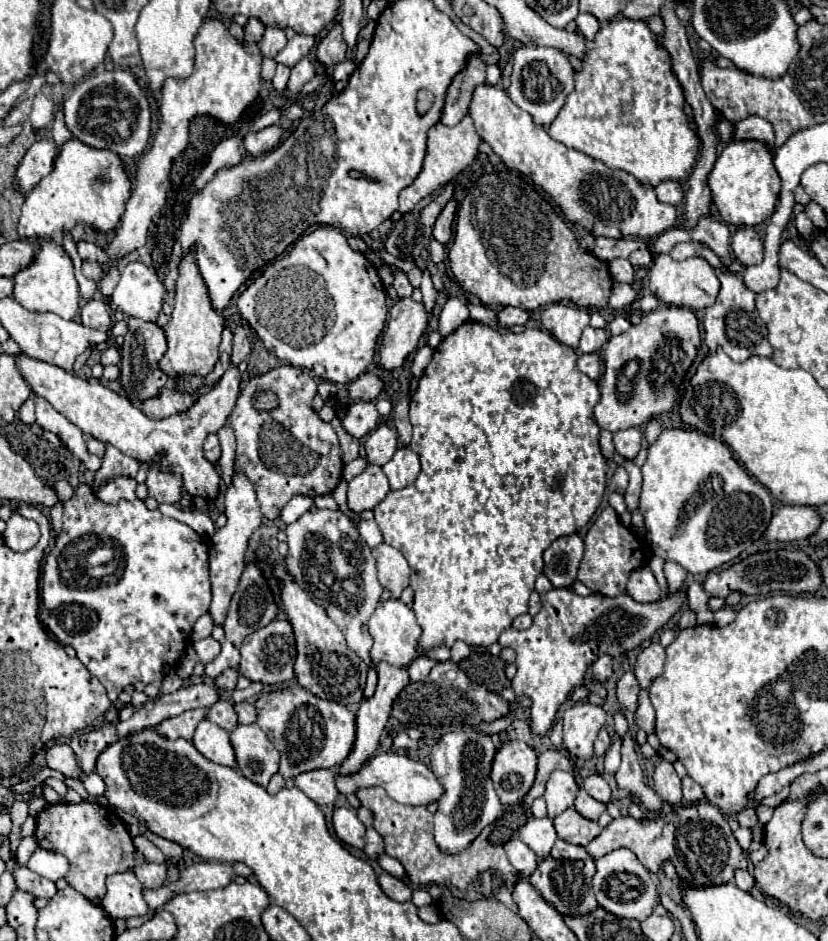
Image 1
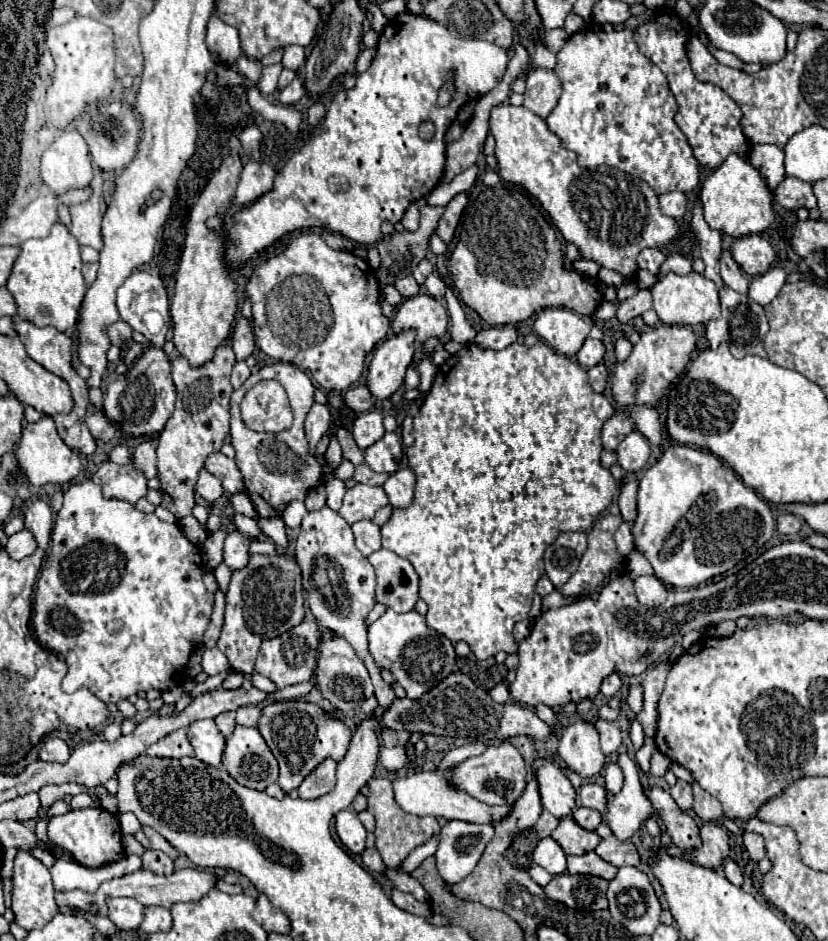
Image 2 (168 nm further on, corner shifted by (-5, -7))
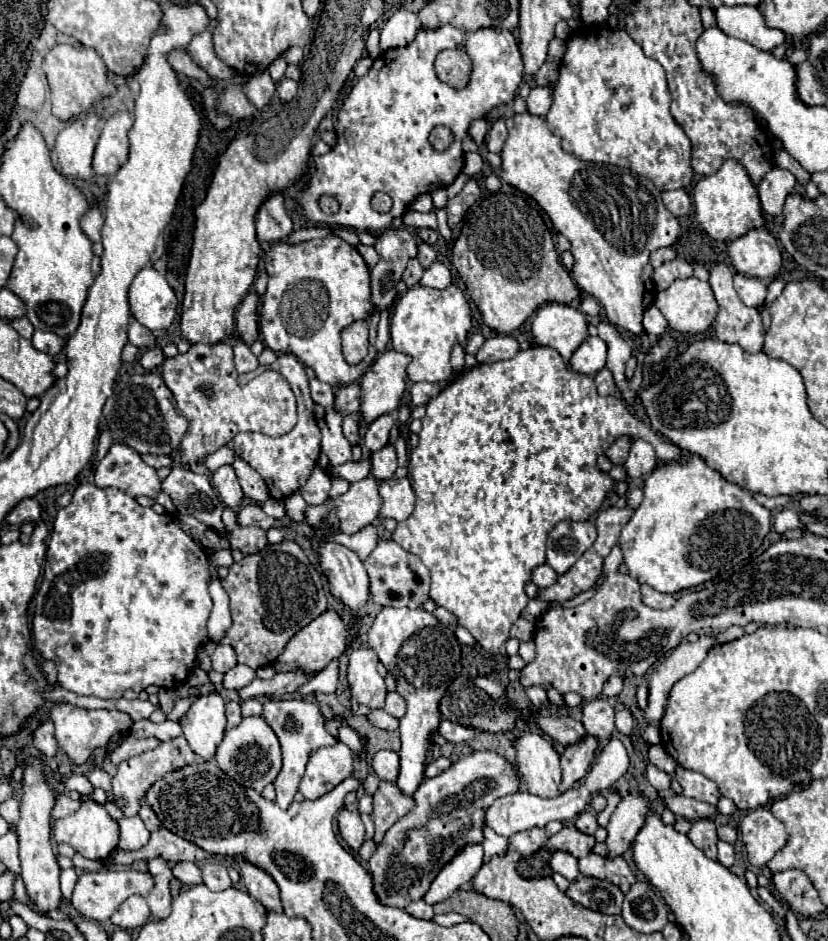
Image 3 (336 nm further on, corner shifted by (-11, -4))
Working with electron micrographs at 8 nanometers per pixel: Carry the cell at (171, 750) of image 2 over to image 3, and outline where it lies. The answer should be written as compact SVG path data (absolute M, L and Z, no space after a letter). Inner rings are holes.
M183 736L179 738L173 738L169 742L161 742L155 750L149 750L149 752L143 752L139 756L133 756L131 760L125 760L123 764L119 764L119 770L113 778L113 794L117 798L125 798L127 800L127 806L123 806L123 814L125 816L135 816L139 812L139 798L145 796L147 788L159 780L159 776L163 776L165 772L169 770L175 770L175 768L181 768L185 764L191 764L195 762L195 752L191 752L191 746L187 744L187 740Z

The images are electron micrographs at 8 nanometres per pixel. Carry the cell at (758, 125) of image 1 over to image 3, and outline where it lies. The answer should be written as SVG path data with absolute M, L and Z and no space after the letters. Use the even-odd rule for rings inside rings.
M777 164L763 176L763 180L759 182L757 190L759 190L759 198L761 198L761 208L763 212L777 216L783 212L783 204L787 200L787 196L791 194L791 190L795 188L797 180L789 170L779 168Z

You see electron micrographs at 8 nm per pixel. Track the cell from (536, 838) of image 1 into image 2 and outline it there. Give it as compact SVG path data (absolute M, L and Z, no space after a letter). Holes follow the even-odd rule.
M551 837L539 841L539 845L533 851L533 861L551 875L561 875L567 871L567 857Z

